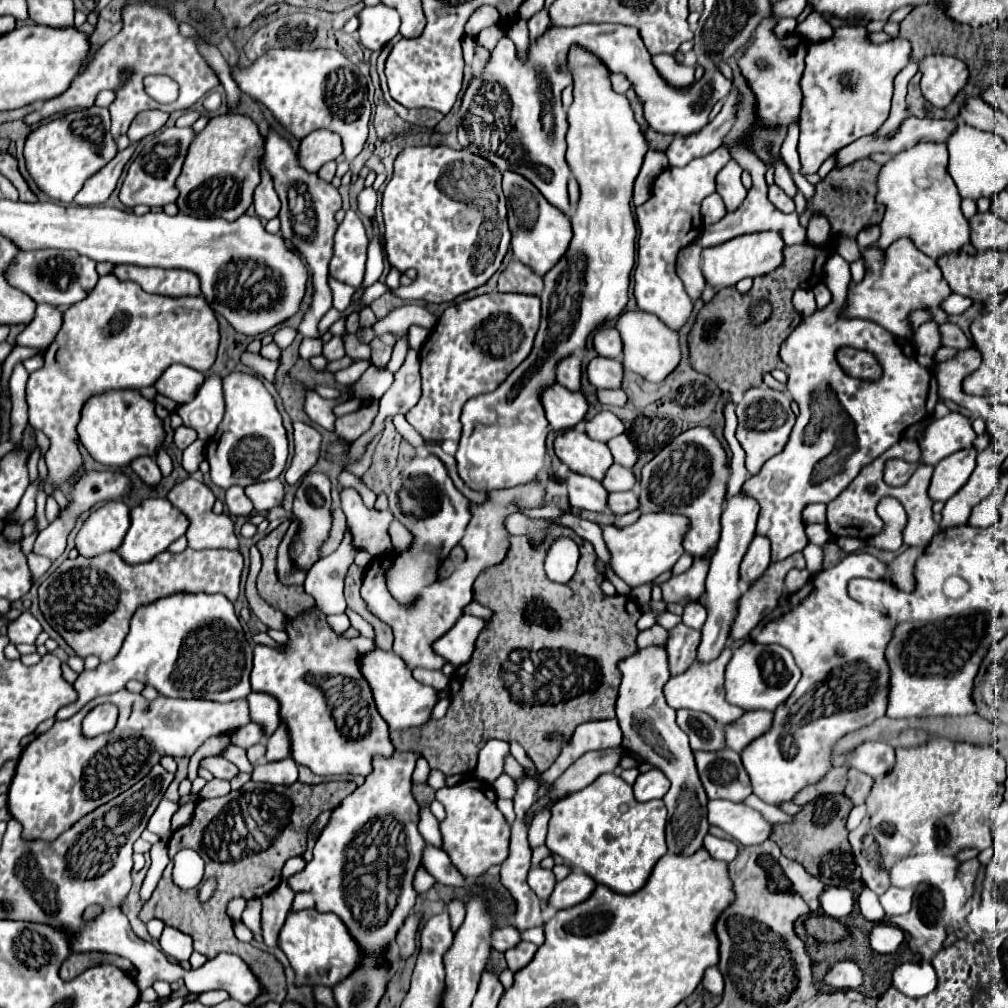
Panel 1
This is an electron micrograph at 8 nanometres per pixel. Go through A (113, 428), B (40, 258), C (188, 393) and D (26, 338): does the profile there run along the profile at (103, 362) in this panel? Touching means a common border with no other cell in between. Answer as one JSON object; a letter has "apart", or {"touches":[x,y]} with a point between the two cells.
{"A":{"touches":[95,394]},"B":{"touches":[85,296]},"C":{"touches":[180,364]},"D":{"touches":[56,331]}}

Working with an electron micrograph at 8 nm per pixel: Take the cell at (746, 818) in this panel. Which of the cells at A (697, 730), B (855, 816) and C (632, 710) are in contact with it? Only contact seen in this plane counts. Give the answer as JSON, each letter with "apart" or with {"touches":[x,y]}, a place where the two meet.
{"A":"apart","B":"apart","C":{"touches":[706,813]}}

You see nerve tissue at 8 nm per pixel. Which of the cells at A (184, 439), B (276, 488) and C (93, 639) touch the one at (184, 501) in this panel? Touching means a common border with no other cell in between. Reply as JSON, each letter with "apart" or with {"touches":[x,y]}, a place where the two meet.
{"A":"apart","B":"apart","C":{"touches":[212,549]}}

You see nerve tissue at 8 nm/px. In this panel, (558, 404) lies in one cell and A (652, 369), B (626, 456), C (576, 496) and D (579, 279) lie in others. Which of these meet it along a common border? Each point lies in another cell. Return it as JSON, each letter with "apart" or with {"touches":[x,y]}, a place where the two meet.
{"A":"apart","B":"apart","C":"apart","D":{"touches":[541,404]}}

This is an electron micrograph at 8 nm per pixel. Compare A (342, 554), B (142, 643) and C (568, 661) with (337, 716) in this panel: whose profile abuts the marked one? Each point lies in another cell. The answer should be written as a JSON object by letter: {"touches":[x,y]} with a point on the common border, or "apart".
{"A":{"touches":[320,609]},"B":{"touches":[251,667]},"C":{"touches":[392,742]}}

